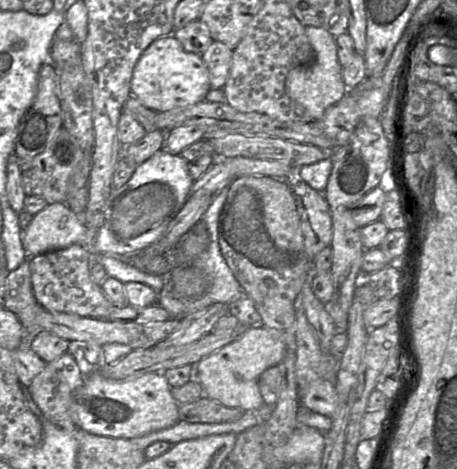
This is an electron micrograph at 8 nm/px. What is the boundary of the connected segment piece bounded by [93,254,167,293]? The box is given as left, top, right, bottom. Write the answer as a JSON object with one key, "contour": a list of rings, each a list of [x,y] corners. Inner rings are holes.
{"contour":[[[98,254],[93,257],[94,262],[99,262],[107,273],[107,277],[113,277],[123,284],[128,282],[139,282],[159,293],[167,277],[151,275],[140,271],[128,263],[123,262],[119,257],[109,257],[105,254]]]}

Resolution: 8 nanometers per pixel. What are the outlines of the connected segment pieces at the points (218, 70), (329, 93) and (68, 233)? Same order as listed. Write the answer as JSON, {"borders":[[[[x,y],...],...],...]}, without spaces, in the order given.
{"borders":[[[[213,41],[201,55],[209,70],[211,89],[223,89],[228,78],[233,50],[226,44]]],[[[306,27],[305,30],[316,53],[316,60],[311,65],[292,69],[285,80],[285,91],[292,100],[306,109],[312,121],[317,121],[328,107],[344,97],[347,88],[343,81],[343,67],[338,61],[336,38],[320,27]]],[[[65,203],[49,204],[45,209],[33,216],[32,221],[23,233],[23,246],[28,257],[46,252],[67,248],[84,241],[86,228],[82,216],[72,212]]]]}

